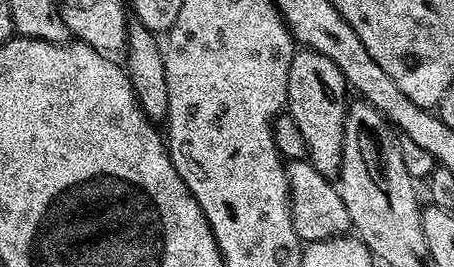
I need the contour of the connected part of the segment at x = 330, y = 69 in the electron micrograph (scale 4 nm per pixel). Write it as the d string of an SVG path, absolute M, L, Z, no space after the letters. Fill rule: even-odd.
M298 49L291 60L287 84L287 113L299 124L307 160L325 178L338 177L343 160L344 126L347 109L345 74L327 56L314 50Z

